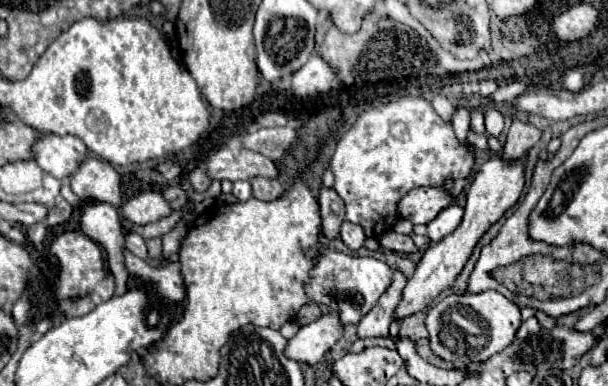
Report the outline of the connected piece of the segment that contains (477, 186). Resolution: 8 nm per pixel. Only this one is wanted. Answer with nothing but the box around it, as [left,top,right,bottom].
[393,154,527,320]

